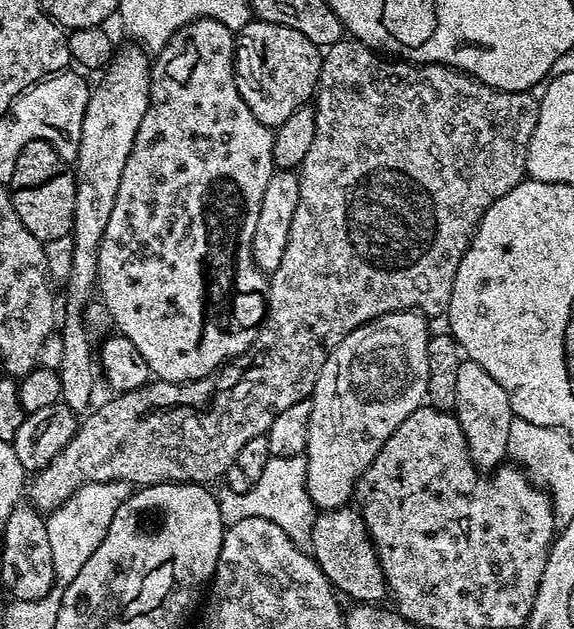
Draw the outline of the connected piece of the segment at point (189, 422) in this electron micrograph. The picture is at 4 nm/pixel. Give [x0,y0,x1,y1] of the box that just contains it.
[26,38,540,514]

